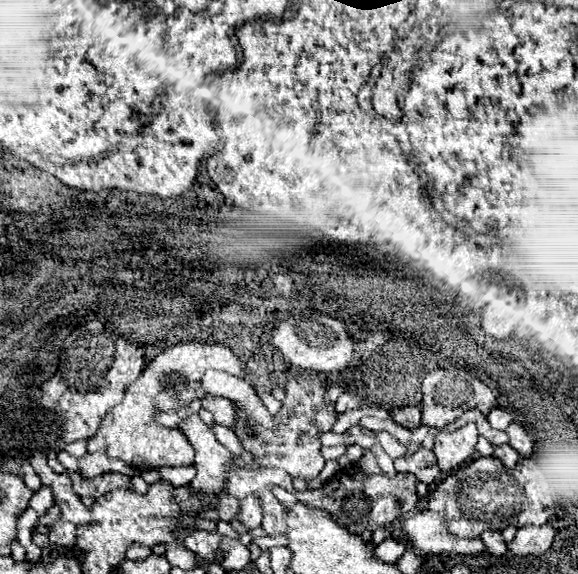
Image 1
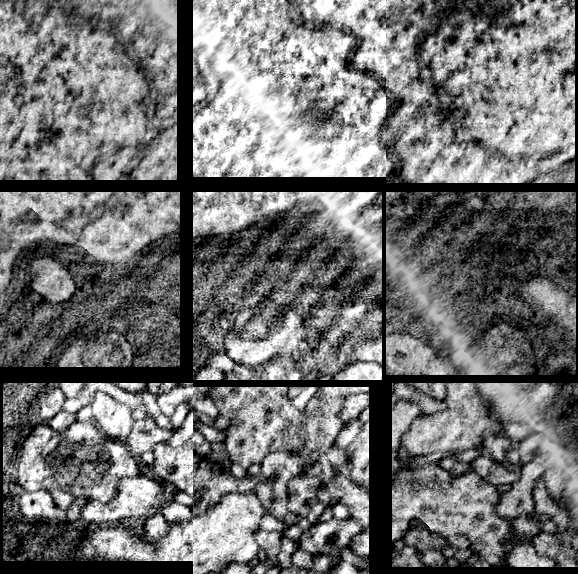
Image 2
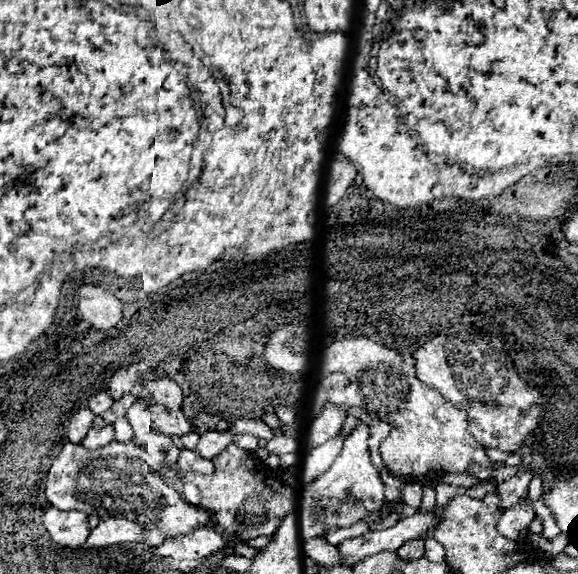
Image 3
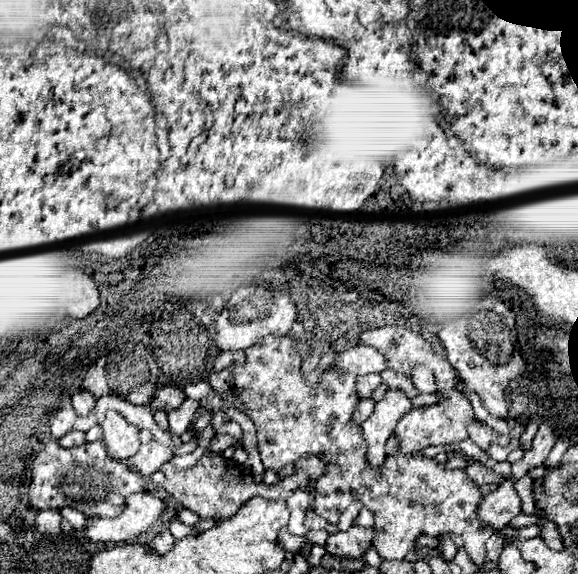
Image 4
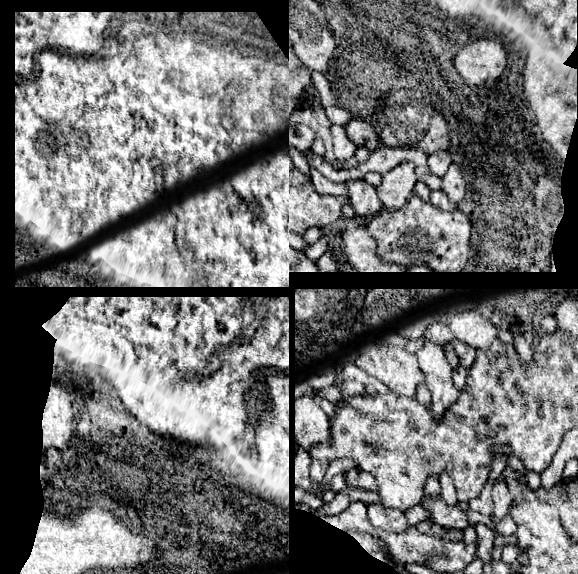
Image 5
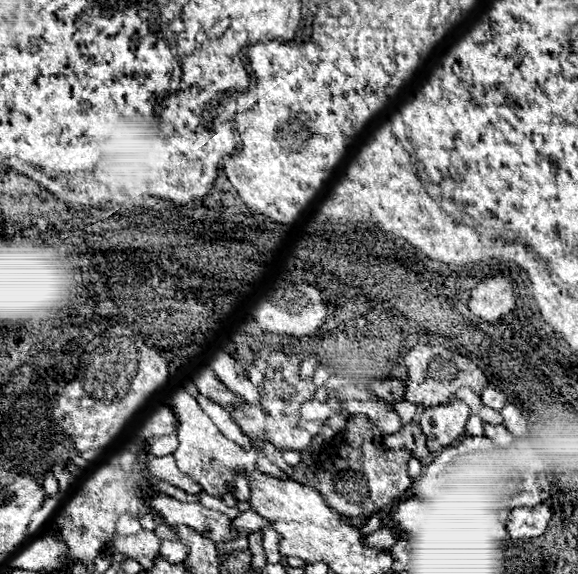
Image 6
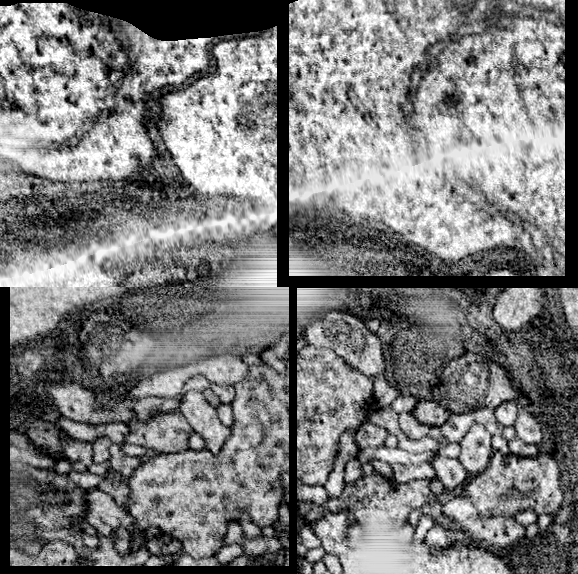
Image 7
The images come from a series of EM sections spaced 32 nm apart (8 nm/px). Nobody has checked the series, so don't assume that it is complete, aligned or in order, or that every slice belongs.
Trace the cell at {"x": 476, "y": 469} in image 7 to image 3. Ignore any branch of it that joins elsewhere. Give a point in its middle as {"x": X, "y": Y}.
{"x": 154, "y": 451}

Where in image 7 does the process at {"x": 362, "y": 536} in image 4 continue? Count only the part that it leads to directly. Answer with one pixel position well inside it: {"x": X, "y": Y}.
{"x": 261, "y": 545}

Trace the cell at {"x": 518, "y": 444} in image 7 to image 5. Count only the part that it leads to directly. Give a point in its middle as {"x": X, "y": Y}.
{"x": 438, "y": 199}

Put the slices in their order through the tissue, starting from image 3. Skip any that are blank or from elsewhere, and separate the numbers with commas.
3, 6, 1, 2, 4, 5, 7

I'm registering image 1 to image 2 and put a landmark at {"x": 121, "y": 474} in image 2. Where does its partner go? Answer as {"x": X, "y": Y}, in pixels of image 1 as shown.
{"x": 450, "y": 508}

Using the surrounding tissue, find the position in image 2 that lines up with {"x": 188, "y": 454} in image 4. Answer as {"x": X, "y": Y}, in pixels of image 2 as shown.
{"x": 177, "y": 436}

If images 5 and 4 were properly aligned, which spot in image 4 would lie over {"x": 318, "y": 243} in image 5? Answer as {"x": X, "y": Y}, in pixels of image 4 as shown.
{"x": 175, "y": 520}

